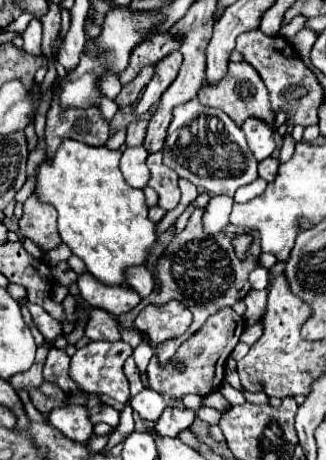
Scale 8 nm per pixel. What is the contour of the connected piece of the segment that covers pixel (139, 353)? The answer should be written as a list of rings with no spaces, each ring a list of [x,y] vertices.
[[[144,333],[144,339],[142,339],[140,345],[134,349],[134,359],[136,359],[136,365],[138,365],[140,371],[146,369],[146,365],[148,365],[148,361],[150,361],[152,353],[154,353],[154,349],[152,349],[152,345],[150,345],[150,337],[148,337],[148,333]]]

